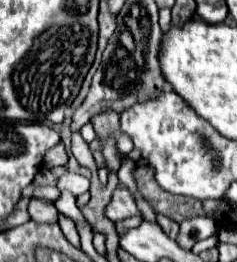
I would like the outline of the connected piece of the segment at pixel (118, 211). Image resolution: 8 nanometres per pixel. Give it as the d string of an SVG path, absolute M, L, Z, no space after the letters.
M114 193L110 205L106 207L106 217L116 221L116 219L126 219L126 217L140 217L142 213L136 209L136 203L130 193Z

